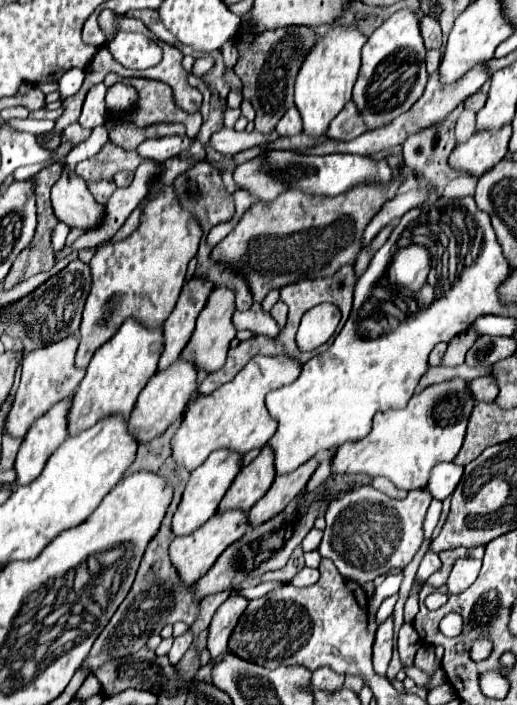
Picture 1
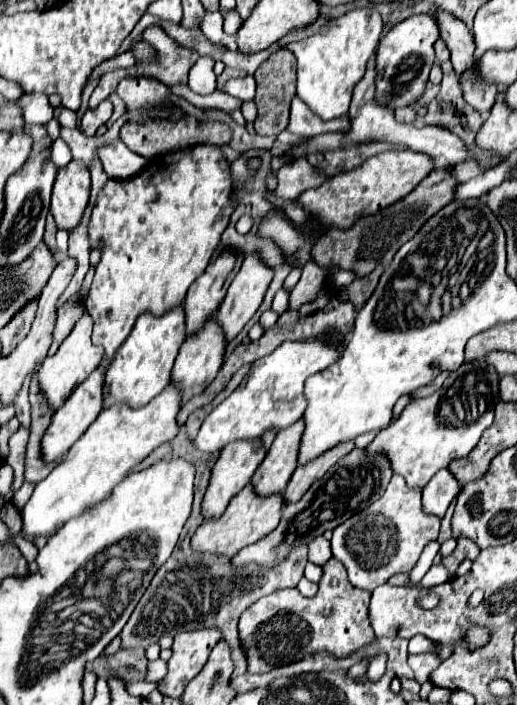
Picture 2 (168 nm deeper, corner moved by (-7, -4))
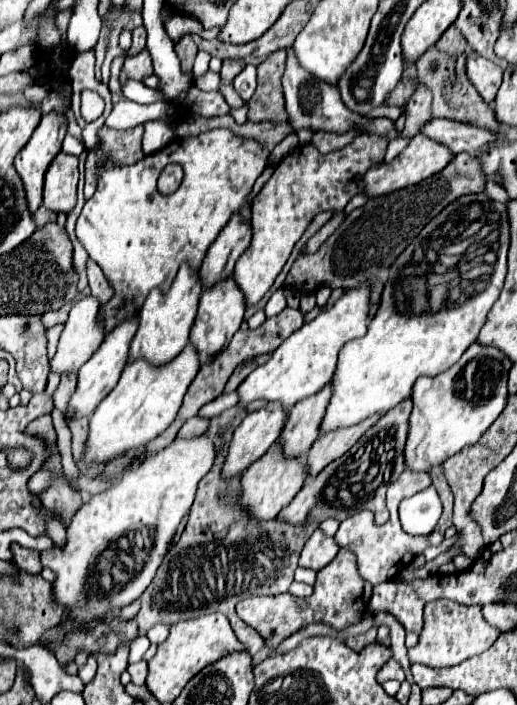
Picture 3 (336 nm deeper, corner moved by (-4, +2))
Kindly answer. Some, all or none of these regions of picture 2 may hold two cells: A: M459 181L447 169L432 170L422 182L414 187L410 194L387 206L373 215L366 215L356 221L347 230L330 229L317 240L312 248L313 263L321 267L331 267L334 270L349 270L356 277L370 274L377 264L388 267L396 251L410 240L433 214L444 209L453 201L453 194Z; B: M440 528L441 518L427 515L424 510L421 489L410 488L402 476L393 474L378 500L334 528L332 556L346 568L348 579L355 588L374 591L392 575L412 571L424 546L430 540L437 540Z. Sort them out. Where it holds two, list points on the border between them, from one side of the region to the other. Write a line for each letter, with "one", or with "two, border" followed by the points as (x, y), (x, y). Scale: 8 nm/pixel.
A: one
B: one

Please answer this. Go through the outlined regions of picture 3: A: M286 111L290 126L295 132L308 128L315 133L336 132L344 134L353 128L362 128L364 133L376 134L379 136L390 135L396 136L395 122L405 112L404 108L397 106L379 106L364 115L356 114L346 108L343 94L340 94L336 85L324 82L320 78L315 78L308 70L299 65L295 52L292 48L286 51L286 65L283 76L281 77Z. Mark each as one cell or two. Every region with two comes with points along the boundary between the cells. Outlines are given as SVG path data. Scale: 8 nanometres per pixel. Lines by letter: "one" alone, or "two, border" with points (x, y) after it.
A: two, border (364, 116), (367, 118), (384, 116), (394, 123)

